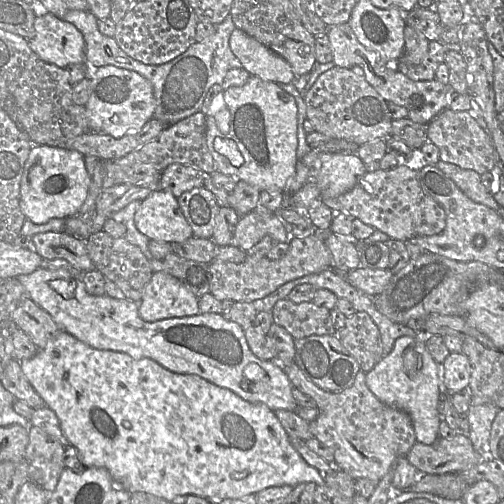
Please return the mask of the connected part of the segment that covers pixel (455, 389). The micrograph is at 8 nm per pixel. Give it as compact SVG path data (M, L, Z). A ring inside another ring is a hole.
M450 353L443 364L438 365L438 378L441 393L441 386L445 387L449 393L458 393L467 388L470 384L471 366L466 355L460 353Z

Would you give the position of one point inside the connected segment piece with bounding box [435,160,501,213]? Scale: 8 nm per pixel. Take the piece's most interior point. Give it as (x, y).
(469, 181)

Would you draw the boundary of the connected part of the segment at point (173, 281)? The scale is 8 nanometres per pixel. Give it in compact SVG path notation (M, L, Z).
M154 272L138 303L140 317L155 322L200 314L198 297L182 282L166 272Z

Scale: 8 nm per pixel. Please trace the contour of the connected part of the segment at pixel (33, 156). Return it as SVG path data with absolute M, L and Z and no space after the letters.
M33 145L20 182L20 208L25 217L35 224L67 219L78 213L89 187L90 177L83 154L63 147Z

